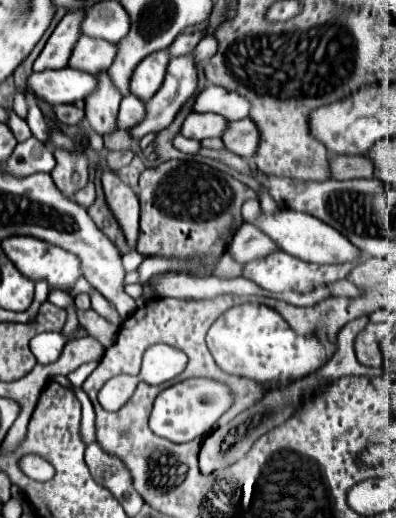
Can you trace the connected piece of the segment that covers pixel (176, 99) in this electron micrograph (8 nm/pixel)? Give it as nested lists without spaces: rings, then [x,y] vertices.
[[[192,55],[172,57],[168,61],[166,79],[152,99],[146,101],[144,119],[130,129],[130,137],[140,141],[148,133],[158,133],[168,127],[180,107],[196,91],[196,63]]]

